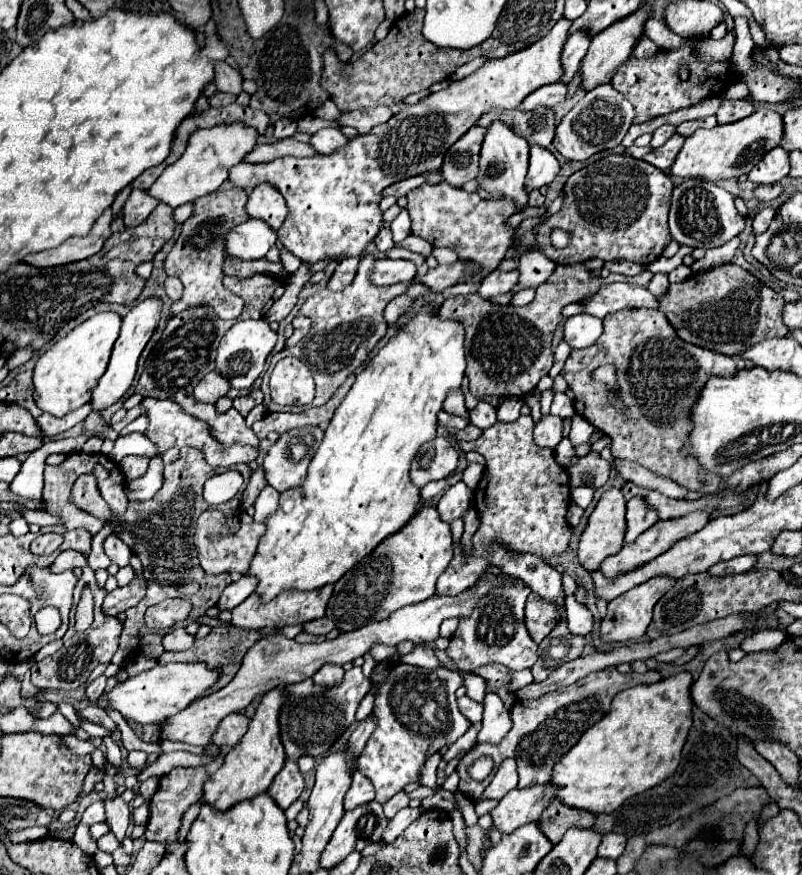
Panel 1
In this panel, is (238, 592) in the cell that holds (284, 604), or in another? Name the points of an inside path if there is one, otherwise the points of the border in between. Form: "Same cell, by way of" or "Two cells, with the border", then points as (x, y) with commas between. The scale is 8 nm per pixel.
Two cells, with the border (231, 611), (233, 611), (233, 609), (236, 609), (237, 605), (243, 603), (245, 599), (248, 599), (255, 592)

